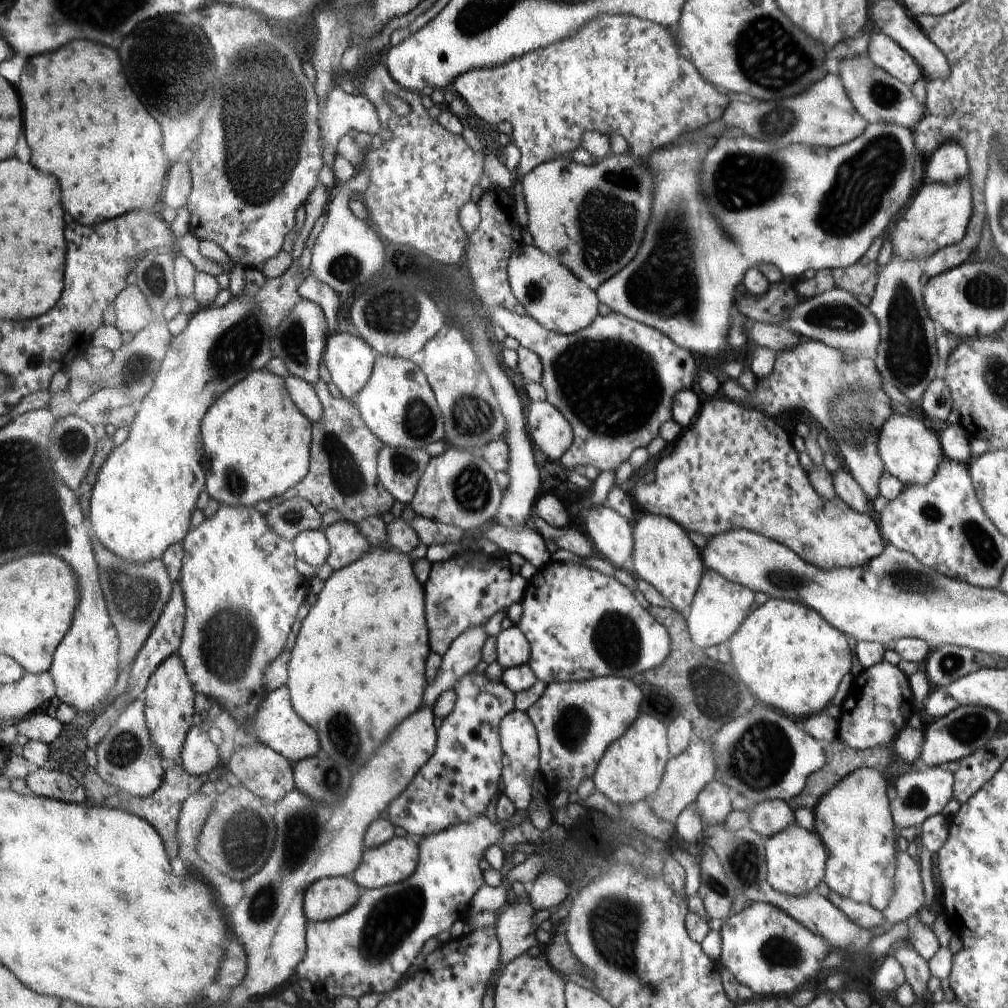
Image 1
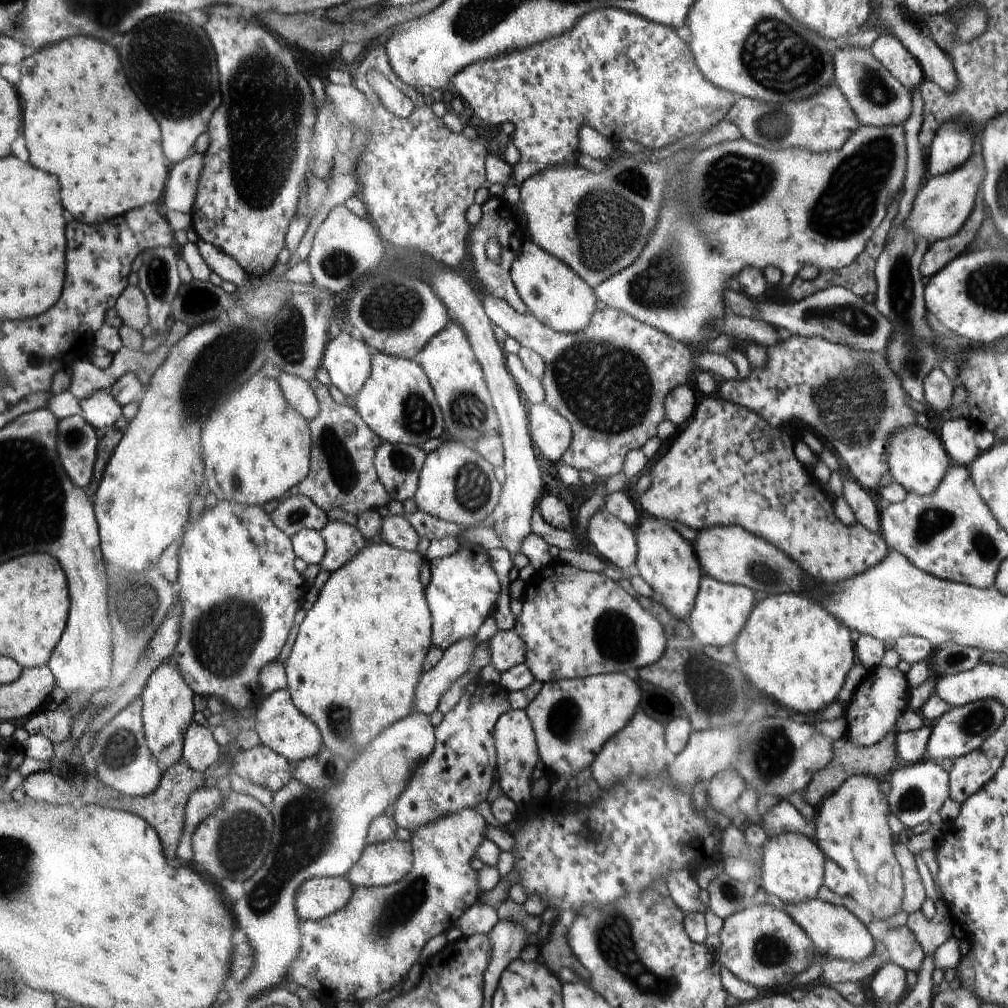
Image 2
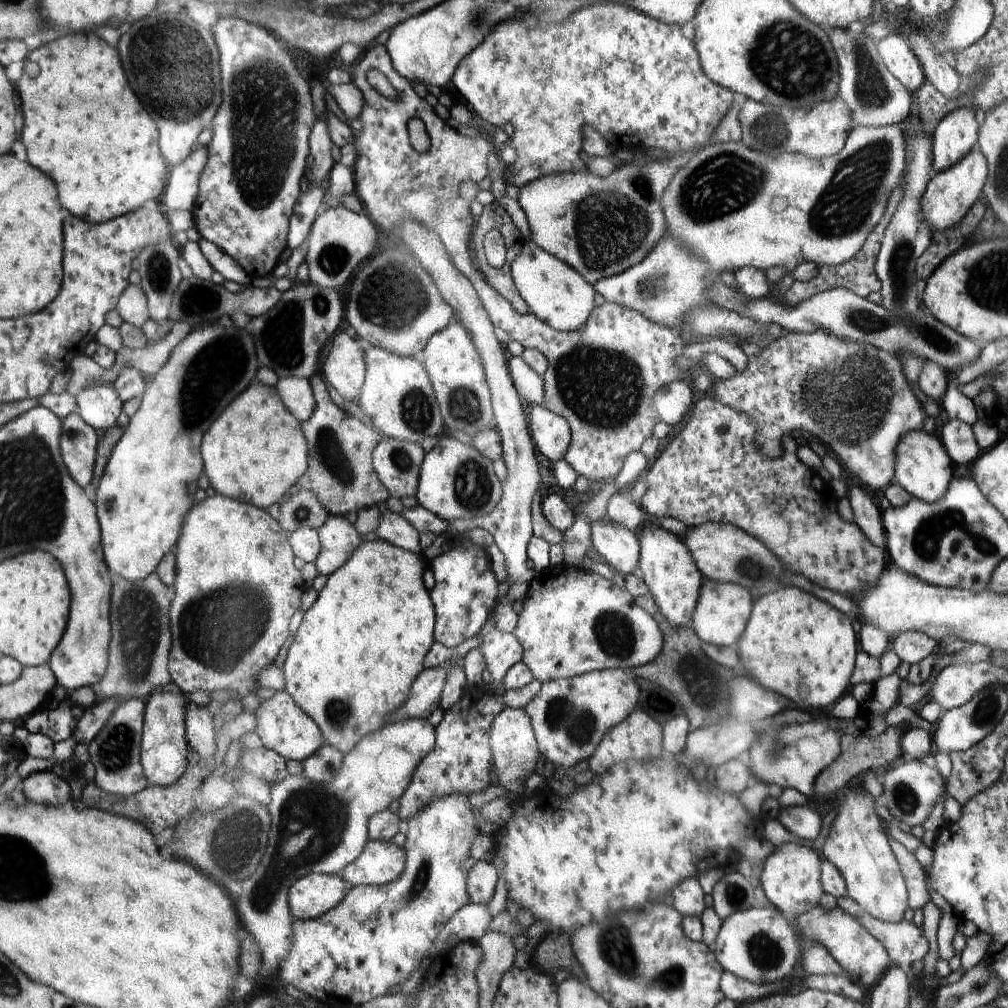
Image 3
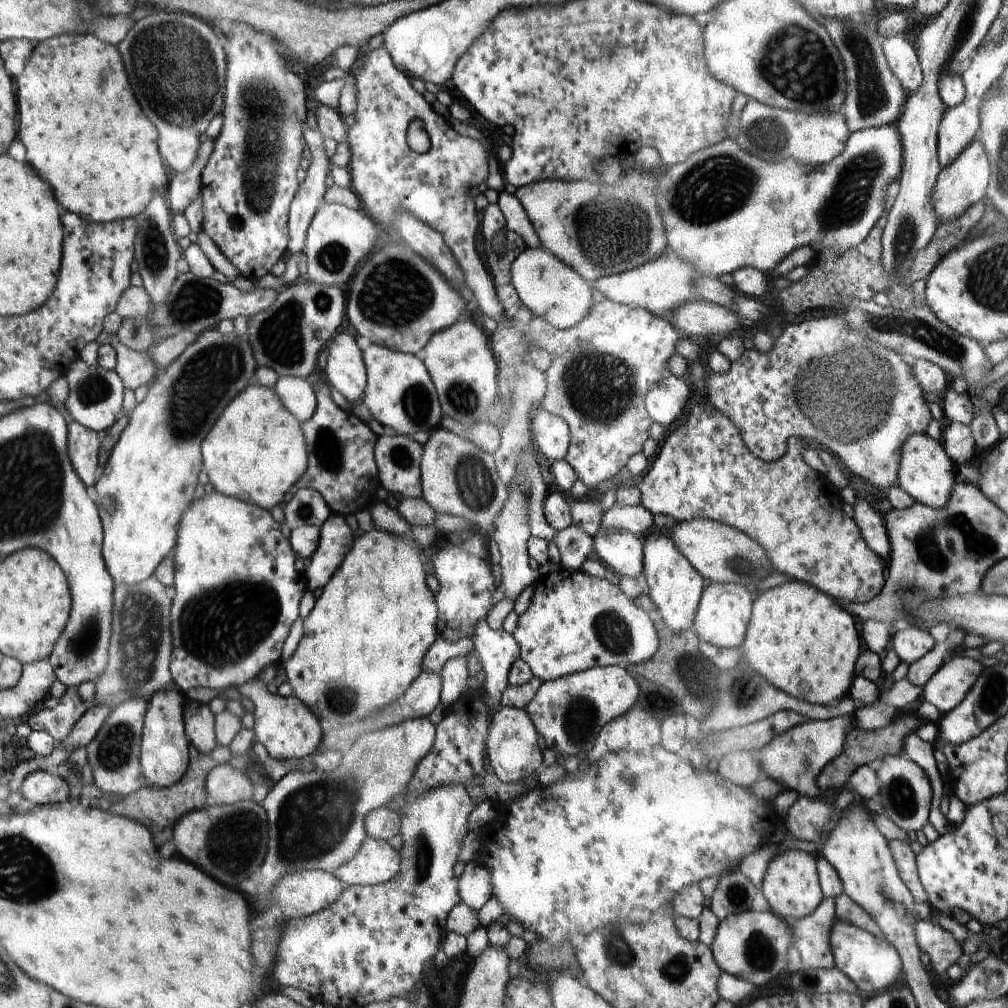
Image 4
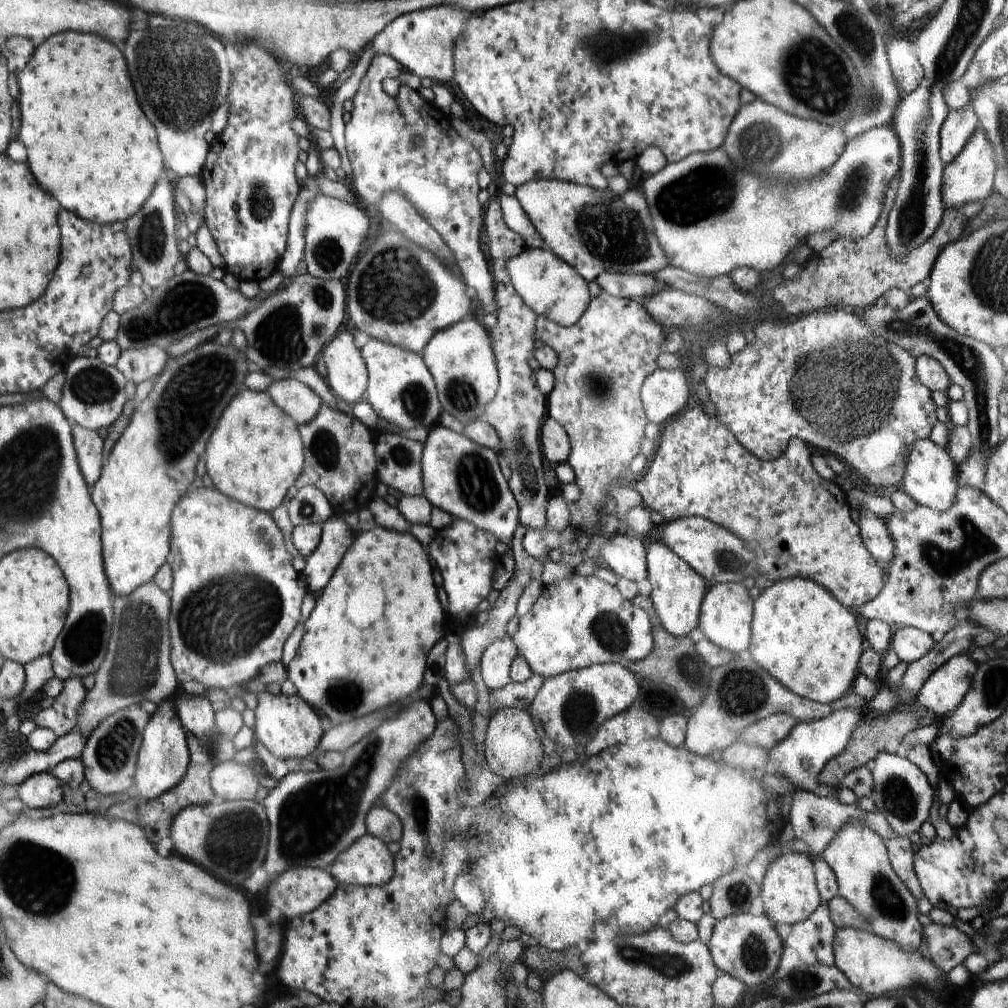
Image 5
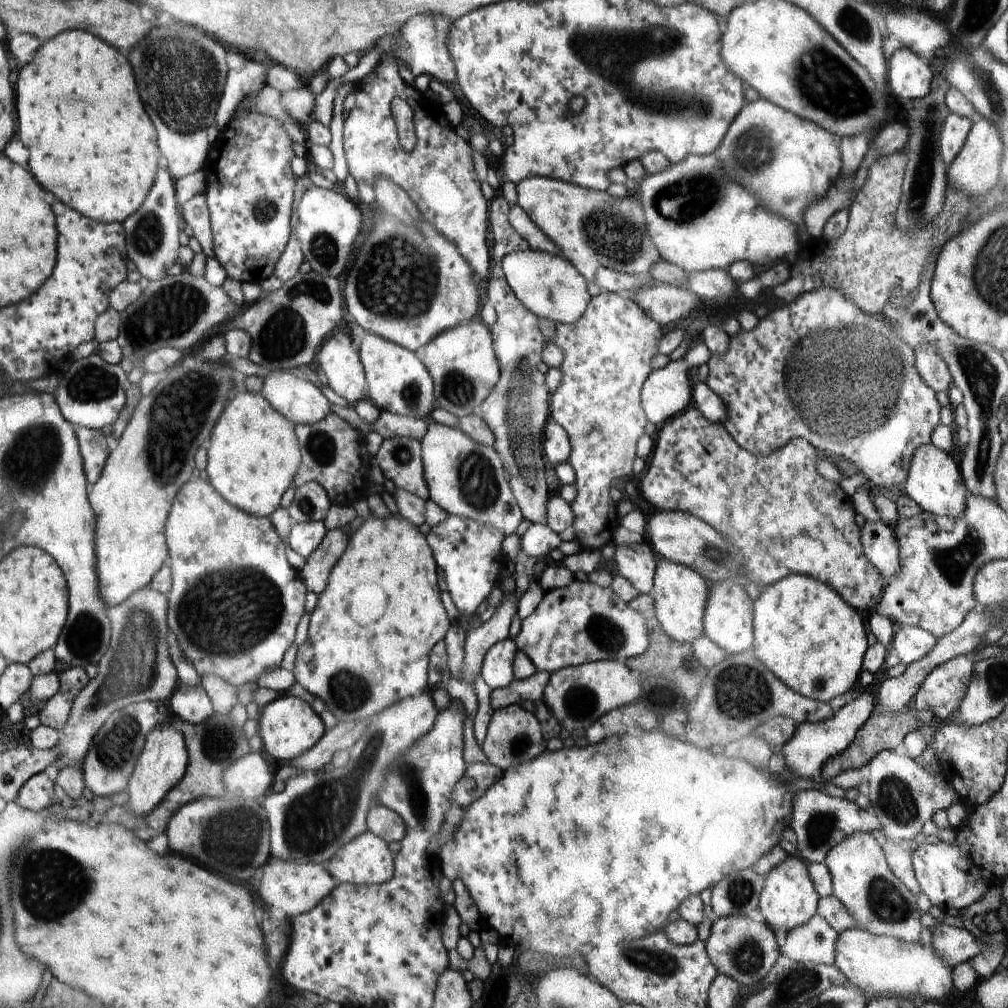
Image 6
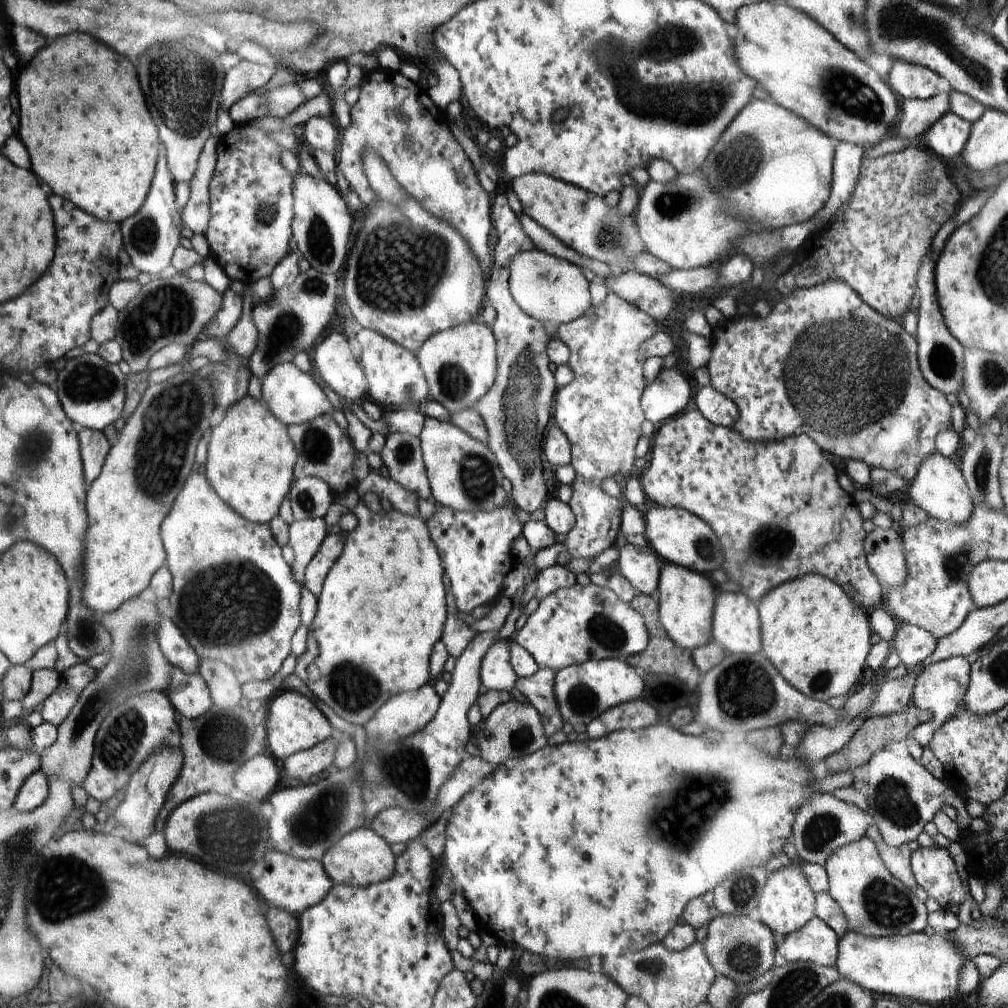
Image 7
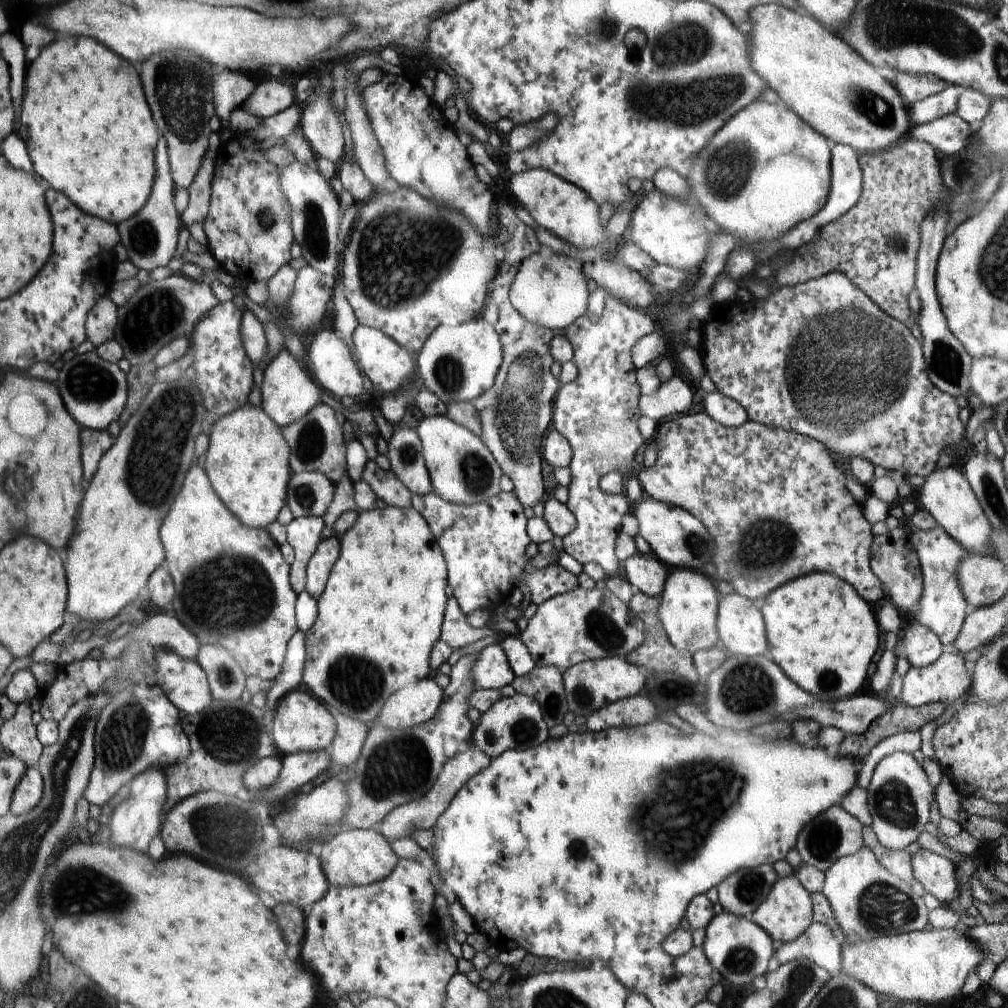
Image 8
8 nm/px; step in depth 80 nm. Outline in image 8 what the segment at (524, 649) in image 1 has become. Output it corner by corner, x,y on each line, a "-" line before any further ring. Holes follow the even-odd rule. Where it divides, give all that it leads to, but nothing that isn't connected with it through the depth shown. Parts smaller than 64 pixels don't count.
499,643
484,647
473,666
476,687
500,690
514,682
517,676
512,672
506,653

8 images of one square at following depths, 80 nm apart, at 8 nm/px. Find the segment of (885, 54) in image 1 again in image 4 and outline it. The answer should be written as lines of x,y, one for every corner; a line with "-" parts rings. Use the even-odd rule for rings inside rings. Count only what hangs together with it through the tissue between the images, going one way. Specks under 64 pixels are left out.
903,34
887,36
881,45
889,58
890,70
901,81
902,88
907,94
915,93
924,80
915,46

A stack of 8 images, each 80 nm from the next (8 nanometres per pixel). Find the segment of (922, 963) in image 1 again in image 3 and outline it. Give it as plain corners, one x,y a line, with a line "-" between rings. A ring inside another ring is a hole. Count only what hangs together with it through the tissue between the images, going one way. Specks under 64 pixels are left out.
840,897
838,907
854,915
874,938
884,944
891,962
902,970
907,972
914,962
920,962
928,954
928,941
922,927
903,920
900,924
885,923
864,912
849,897

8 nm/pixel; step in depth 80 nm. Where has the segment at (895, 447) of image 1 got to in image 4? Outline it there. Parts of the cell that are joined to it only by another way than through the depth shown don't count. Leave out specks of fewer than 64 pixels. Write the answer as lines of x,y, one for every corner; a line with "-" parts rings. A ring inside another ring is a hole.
911,434
901,448
901,468
898,472
898,484
916,503
942,508
955,485
956,464
946,454
941,440
932,439
924,434

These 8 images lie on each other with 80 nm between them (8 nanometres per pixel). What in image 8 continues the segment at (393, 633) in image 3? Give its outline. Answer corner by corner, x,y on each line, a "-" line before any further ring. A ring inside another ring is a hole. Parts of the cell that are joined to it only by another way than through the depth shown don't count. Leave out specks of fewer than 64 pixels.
390,505
382,510
360,512
356,524
342,536
342,562
334,566
334,574
330,574
330,582
326,581
325,590
317,600
316,622
305,634
307,653
302,669
302,681
312,690
312,694
315,697
318,696
322,702
326,703
326,706
335,710
335,713
345,714
365,725
368,722
374,724
382,706
397,690
405,689
408,685
426,679
430,672
428,658
430,658
434,643
441,638
441,629
445,620
444,606
448,606
446,604
446,600
449,600
446,598
446,576
448,576
446,561
438,546
437,538
430,532
424,517
414,507
396,508

